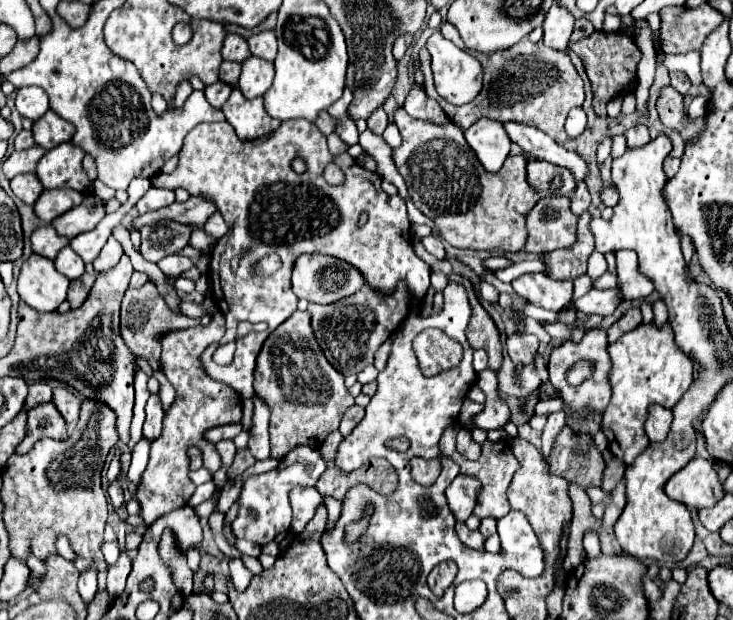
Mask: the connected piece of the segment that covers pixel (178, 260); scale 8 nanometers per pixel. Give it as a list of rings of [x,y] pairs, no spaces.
[[[176,254],[164,257],[157,265],[162,269],[164,274],[173,277],[179,277],[182,273],[186,272],[186,270],[190,270],[190,268],[194,266],[194,264],[188,260],[188,257]]]

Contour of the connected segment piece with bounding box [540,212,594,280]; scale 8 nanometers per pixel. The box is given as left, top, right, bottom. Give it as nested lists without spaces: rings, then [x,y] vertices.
[[[584,212],[578,222],[578,242],[568,250],[542,252],[540,260],[546,264],[546,274],[550,278],[574,280],[586,274],[586,260],[594,250],[594,234],[590,234],[592,214]]]

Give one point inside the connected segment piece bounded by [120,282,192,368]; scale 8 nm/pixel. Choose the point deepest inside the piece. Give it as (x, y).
(145, 317)

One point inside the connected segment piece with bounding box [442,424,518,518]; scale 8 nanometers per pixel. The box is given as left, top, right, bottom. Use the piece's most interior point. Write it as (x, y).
(495, 467)

